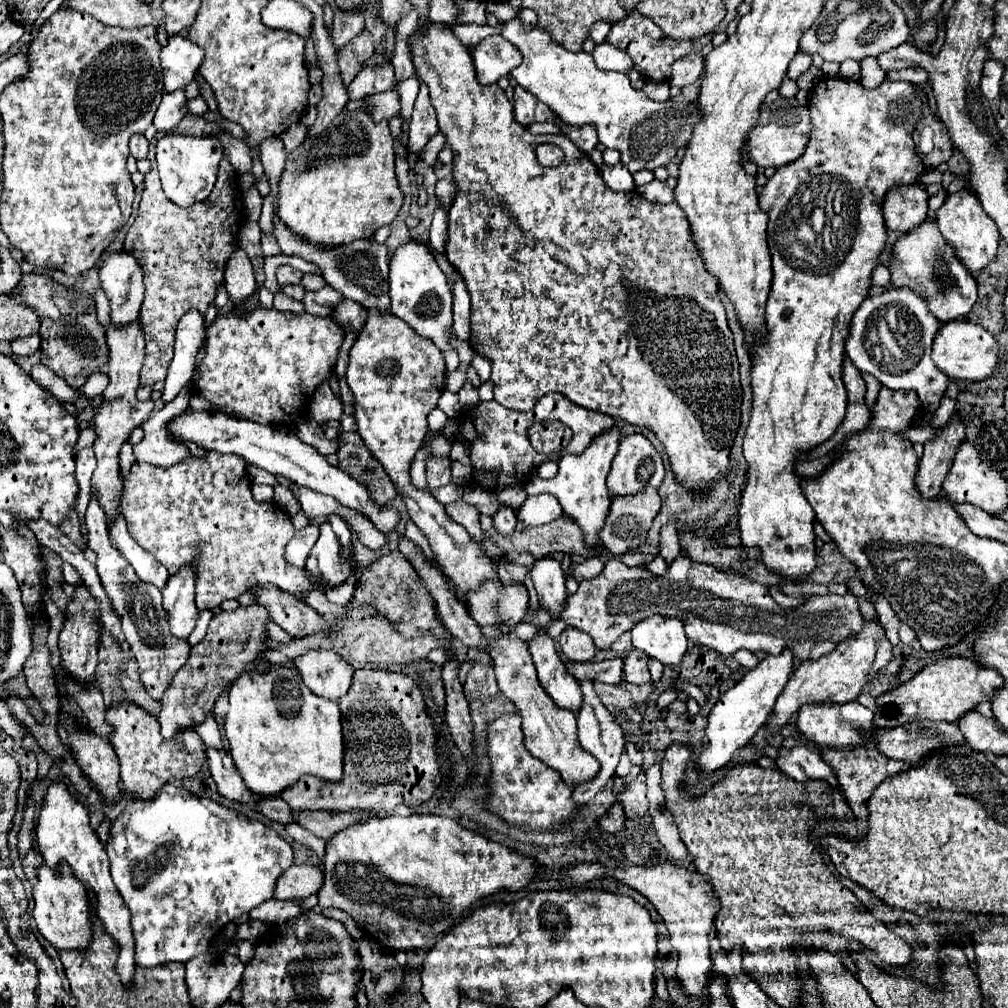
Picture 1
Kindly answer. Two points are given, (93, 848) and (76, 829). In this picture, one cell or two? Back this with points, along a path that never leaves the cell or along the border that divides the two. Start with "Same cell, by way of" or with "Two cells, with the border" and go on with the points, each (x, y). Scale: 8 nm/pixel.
Same cell, by way of (82, 841)

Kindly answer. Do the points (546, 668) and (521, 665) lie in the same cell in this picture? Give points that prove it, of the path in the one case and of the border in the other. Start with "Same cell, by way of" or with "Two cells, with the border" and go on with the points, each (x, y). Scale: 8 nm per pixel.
Two cells, with the border (528, 643), (528, 649), (537, 671), (539, 682), (541, 682), (545, 692), (559, 705), (559, 708), (566, 708), (576, 713)

